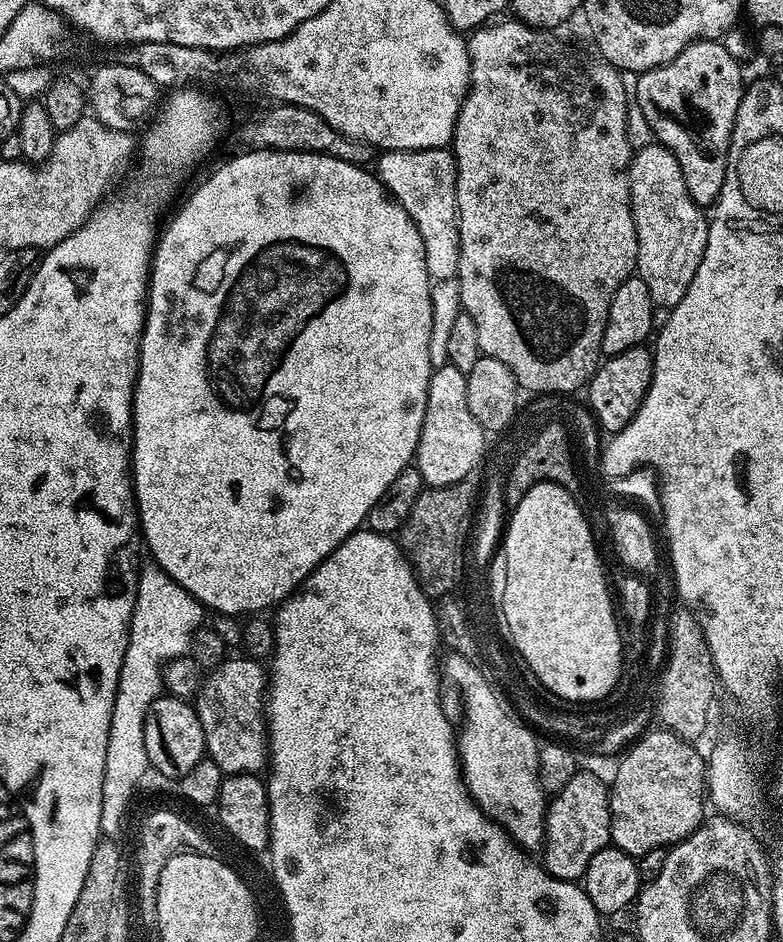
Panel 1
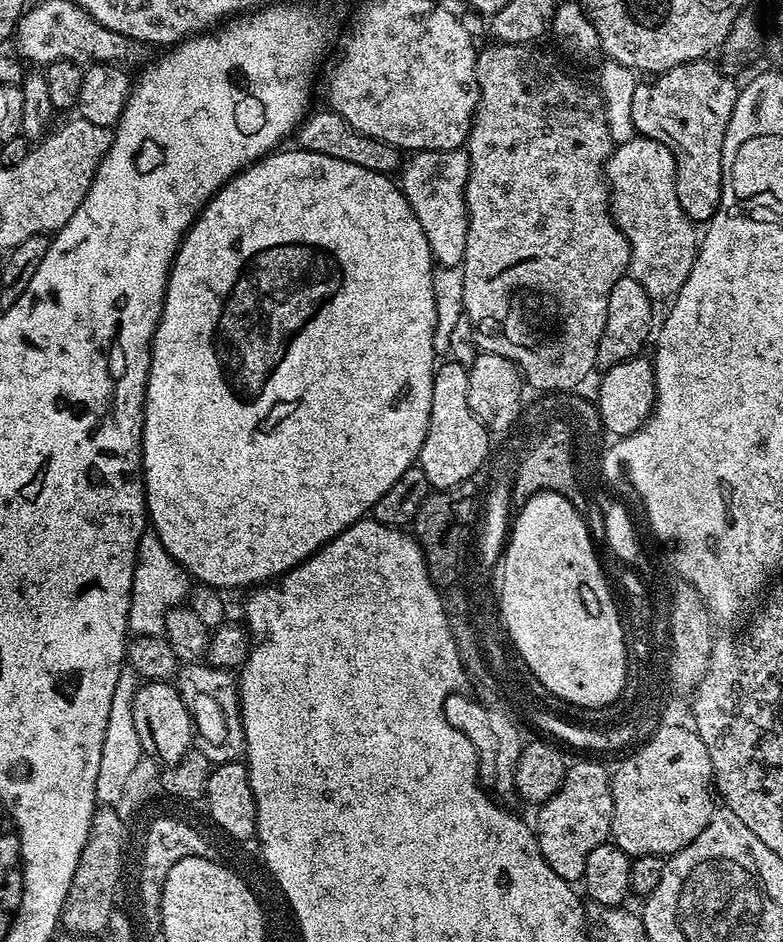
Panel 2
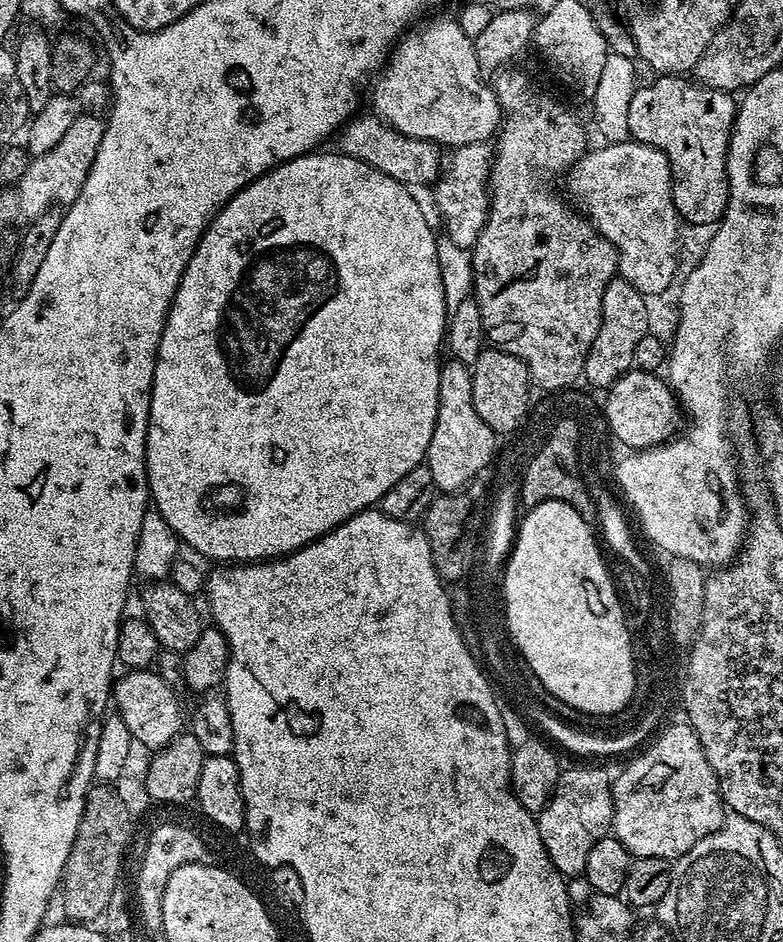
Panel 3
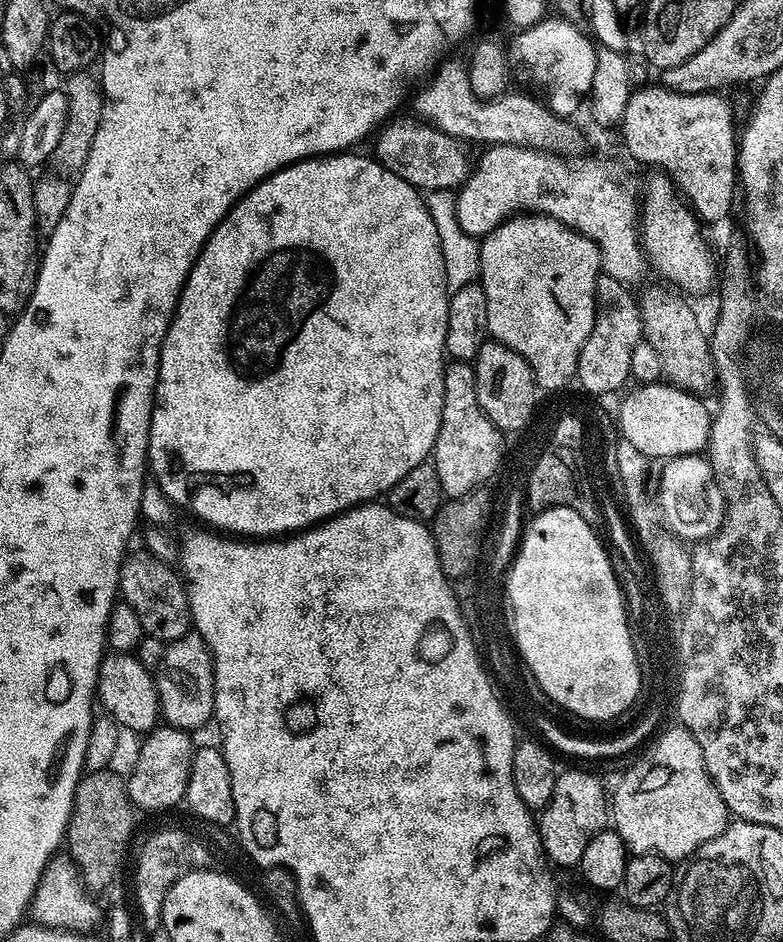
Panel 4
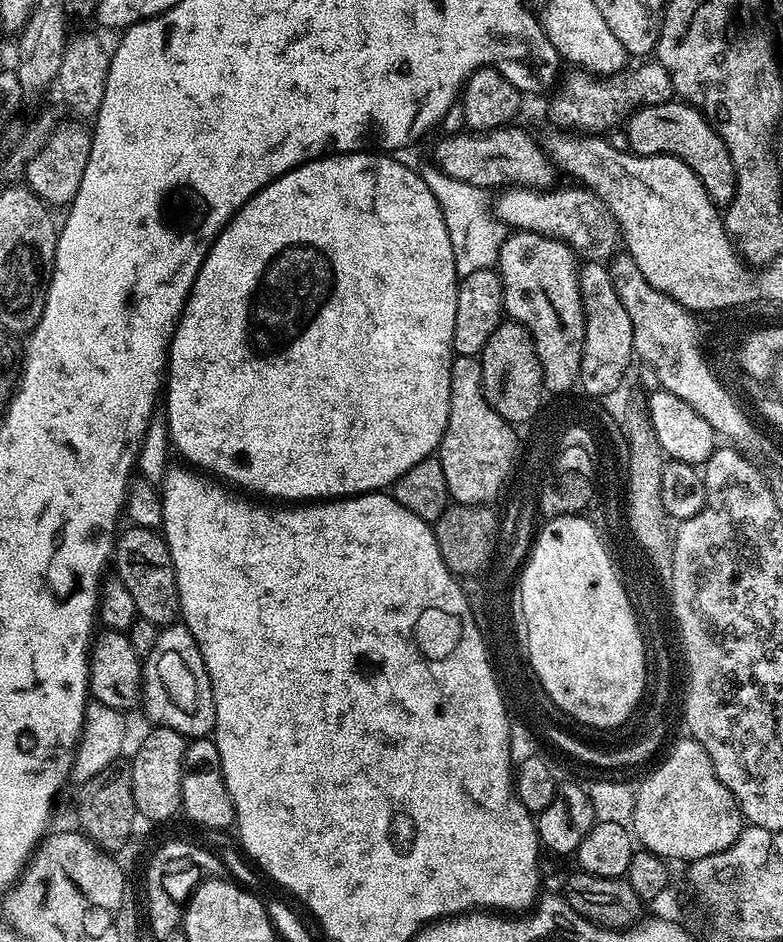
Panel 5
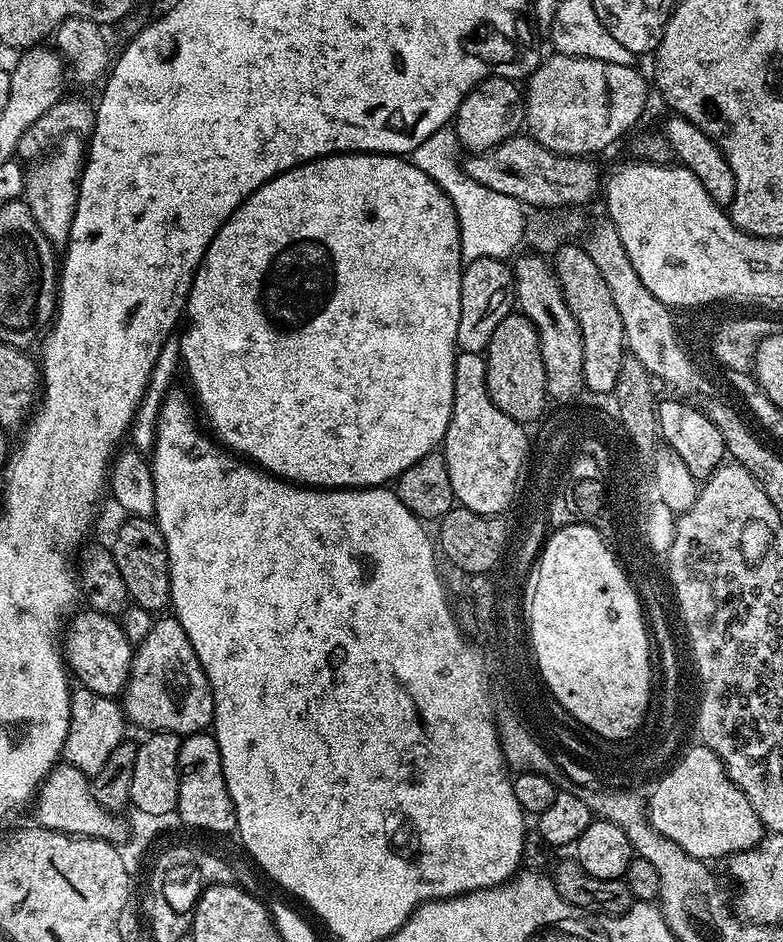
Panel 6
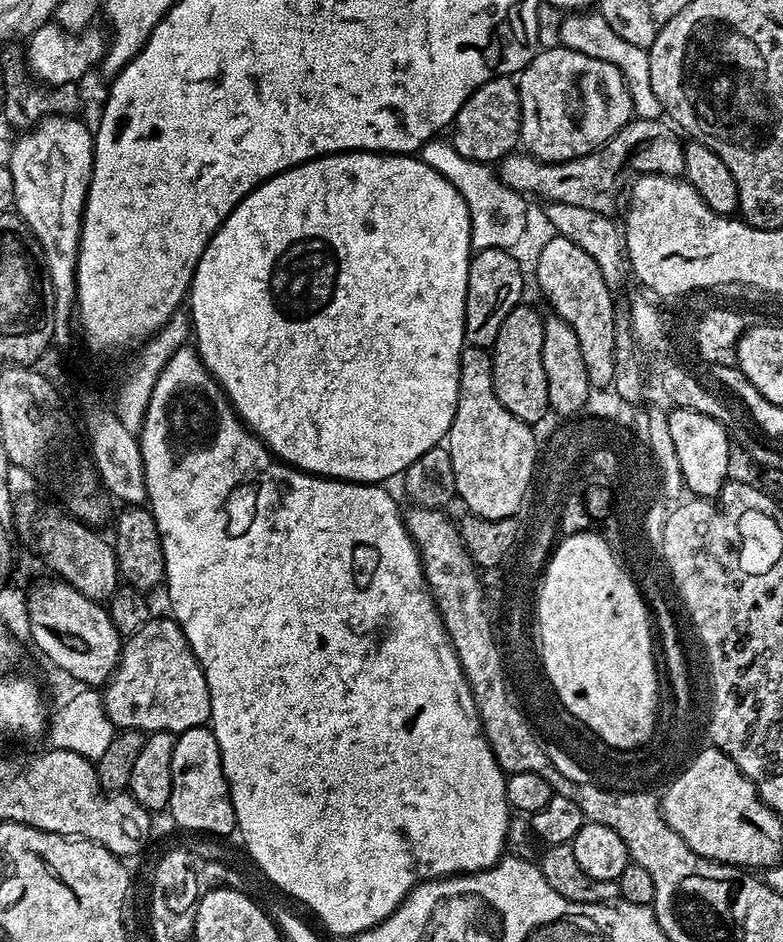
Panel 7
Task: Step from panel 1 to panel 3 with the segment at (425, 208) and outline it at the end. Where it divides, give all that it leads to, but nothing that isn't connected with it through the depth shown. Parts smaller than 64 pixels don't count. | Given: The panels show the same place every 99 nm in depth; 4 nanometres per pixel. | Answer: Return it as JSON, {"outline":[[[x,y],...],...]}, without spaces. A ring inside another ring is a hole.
{"outline":[[[470,142],[461,148],[451,149],[450,155],[447,157],[446,167],[443,169],[442,175],[436,181],[434,187],[431,189],[432,196],[436,199],[436,208],[440,211],[440,220],[444,223],[443,230],[450,242],[454,242],[455,246],[460,246],[465,249],[471,249],[475,244],[476,239],[479,238],[480,232],[484,228],[484,223],[488,217],[488,206],[490,203],[490,189],[488,186],[488,176],[492,172],[492,157],[494,155],[494,148],[488,142]]]}

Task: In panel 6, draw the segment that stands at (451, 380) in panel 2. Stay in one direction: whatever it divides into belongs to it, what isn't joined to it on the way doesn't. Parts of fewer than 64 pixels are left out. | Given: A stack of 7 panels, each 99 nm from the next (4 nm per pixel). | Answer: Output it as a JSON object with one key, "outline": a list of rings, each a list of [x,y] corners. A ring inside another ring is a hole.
{"outline":[[[460,352],[454,362],[454,398],[452,399],[452,417],[448,423],[448,429],[442,441],[442,451],[444,461],[446,462],[446,470],[450,470],[450,486],[454,486],[454,494],[456,495],[459,507],[466,504],[472,504],[472,510],[479,512],[496,512],[496,508],[504,508],[504,500],[508,500],[508,495],[512,492],[512,477],[516,476],[516,471],[520,469],[521,456],[530,449],[526,428],[519,424],[514,418],[510,418],[506,414],[502,414],[502,410],[498,410],[498,406],[494,406],[494,402],[488,393],[486,386],[486,366],[487,359],[478,352]]]}

